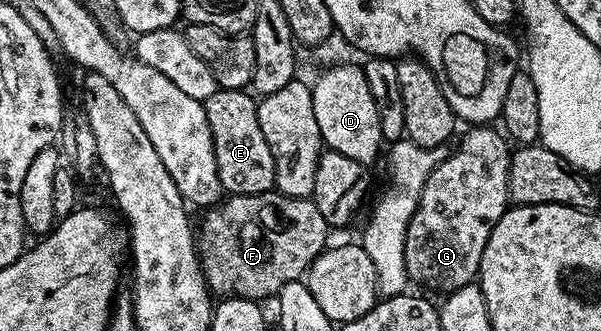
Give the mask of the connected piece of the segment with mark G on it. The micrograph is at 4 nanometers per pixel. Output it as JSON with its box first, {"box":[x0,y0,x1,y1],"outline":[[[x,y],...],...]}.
{"box":[404,127,512,294],"outline":[[[467,127],[458,149],[455,147],[450,156],[428,174],[428,182],[424,182],[416,214],[412,214],[404,238],[406,275],[413,283],[415,280],[441,294],[475,283],[484,246],[488,246],[496,222],[500,222],[511,203],[508,178],[512,148],[507,137],[495,128]]]}

